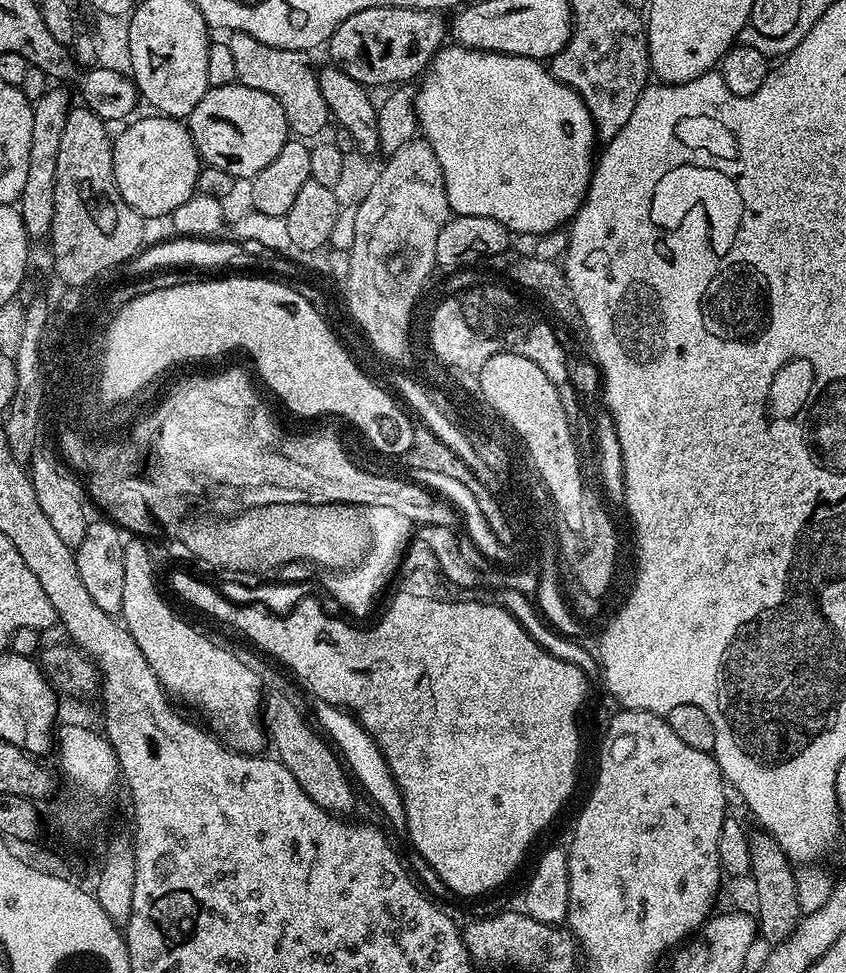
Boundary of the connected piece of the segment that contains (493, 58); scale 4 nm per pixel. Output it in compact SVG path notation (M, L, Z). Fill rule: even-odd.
M441 47L440 51L433 56L431 64L428 65L416 88L416 123L419 135L434 152L434 158L438 158L438 166L442 166L442 178L446 186L449 209L458 216L494 218L494 222L502 222L502 226L506 226L509 233L521 232L524 236L532 236L531 238L539 238L563 229L584 204L588 184L592 181L594 167L592 143L597 143L598 137L596 127L592 124L590 110L574 89L568 84L558 82L558 78L554 78L551 71L539 60L501 52L484 52L480 48L448 47Z

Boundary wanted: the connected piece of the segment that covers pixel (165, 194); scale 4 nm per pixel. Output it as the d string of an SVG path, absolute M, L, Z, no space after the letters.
M159 114L148 115L152 116L144 116L141 120L133 119L131 123L124 126L129 126L129 128L122 129L120 137L117 135L113 139L114 178L124 201L140 216L145 218L164 216L164 218L168 218L171 217L174 210L178 210L178 206L182 206L182 202L189 200L196 192L196 183L202 161L192 141L192 135L188 133L188 125L183 119Z

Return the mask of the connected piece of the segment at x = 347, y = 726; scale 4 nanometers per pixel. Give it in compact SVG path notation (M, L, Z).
M317 701L316 718L319 729L333 744L349 773L355 778L357 785L364 788L371 800L380 808L387 820L398 830L405 829L405 806L402 802L397 784L392 779L385 758L378 750L377 744L369 736L369 732L357 722L355 716L344 711L343 708L334 707L324 701Z

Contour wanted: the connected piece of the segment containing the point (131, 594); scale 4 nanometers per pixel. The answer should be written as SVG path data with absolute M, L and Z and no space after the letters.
M128 538L124 541L122 558L123 585L122 606L119 615L128 633L138 642L138 650L146 654L150 670L158 678L169 697L181 700L192 708L200 708L202 715L208 719L207 727L218 737L221 744L233 752L260 754L266 748L266 729L262 723L262 695L260 696L260 676L244 660L239 660L228 648L215 644L208 636L203 636L192 624L187 624L178 613L160 597L156 584L152 581L153 553L149 545L140 538Z

